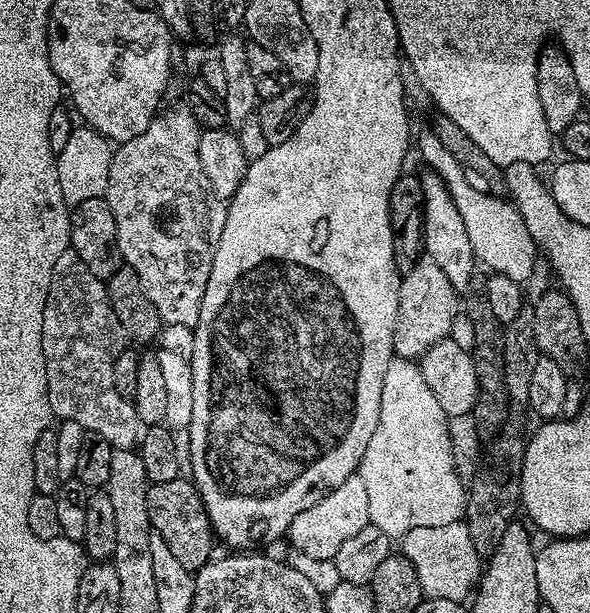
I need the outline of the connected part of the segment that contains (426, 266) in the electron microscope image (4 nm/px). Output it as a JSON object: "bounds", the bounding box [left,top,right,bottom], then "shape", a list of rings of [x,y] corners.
{"bounds":[394,260,460,359],"shape":[[[420,260],[412,272],[401,275],[402,283],[398,293],[398,315],[394,329],[394,352],[399,358],[421,359],[423,354],[444,337],[449,335],[452,320],[460,313],[459,291],[440,272],[440,268],[429,260]]]}

